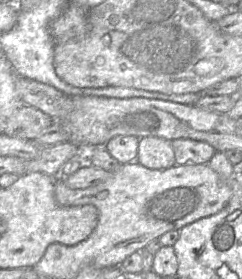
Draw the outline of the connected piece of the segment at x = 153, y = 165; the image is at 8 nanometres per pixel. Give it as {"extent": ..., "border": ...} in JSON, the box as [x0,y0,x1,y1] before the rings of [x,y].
{"extent":[136,137,176,169],"border":[[[159,137],[139,138],[136,162],[148,169],[167,169],[176,165],[171,141]]]}

